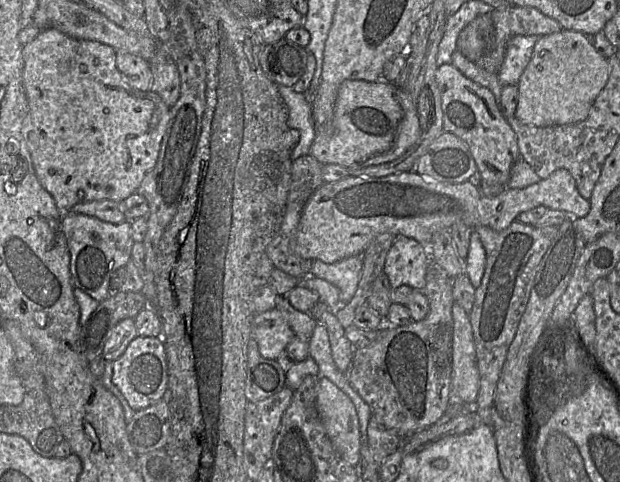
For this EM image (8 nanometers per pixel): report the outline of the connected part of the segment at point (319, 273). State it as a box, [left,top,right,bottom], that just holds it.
[310,255,363,305]

